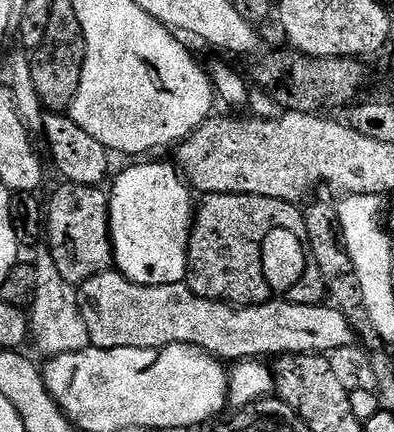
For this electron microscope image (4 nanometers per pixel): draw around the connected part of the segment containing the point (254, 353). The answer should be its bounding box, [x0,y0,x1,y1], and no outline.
[77,271,356,363]

